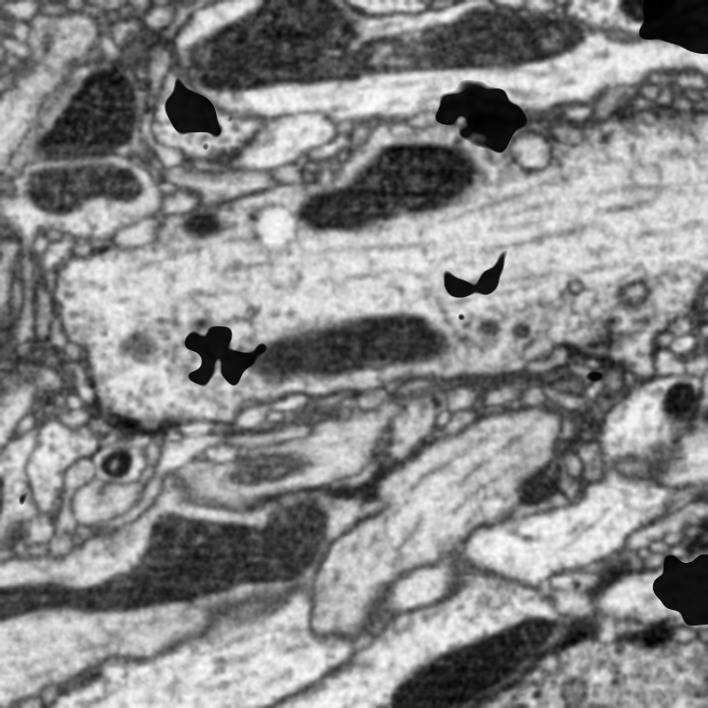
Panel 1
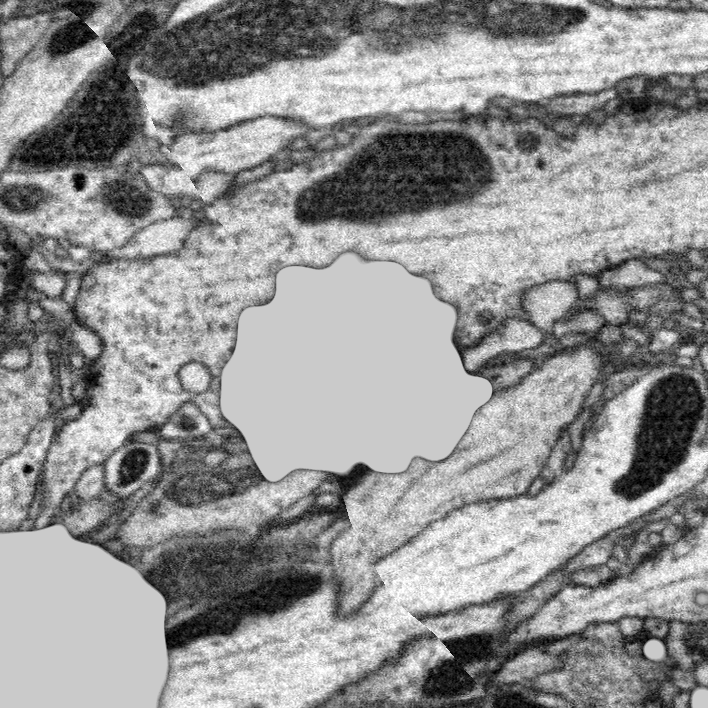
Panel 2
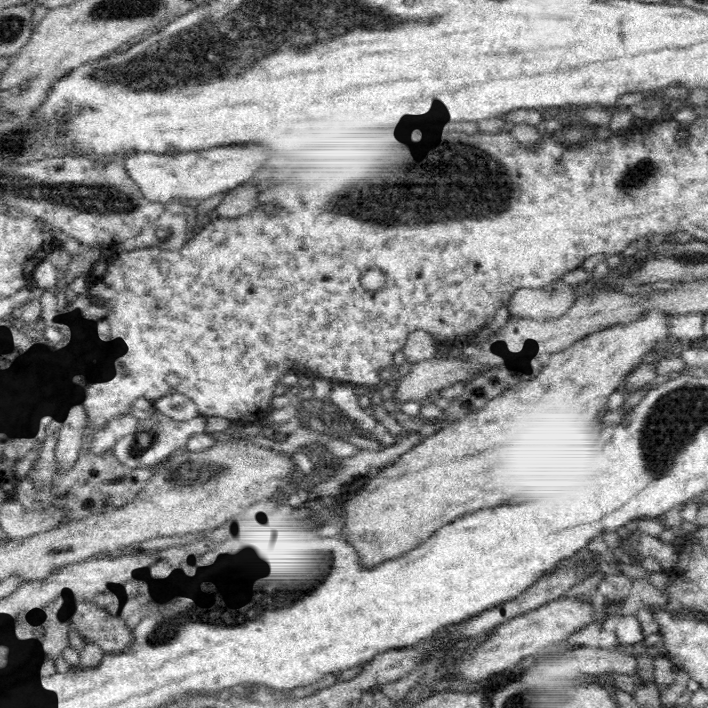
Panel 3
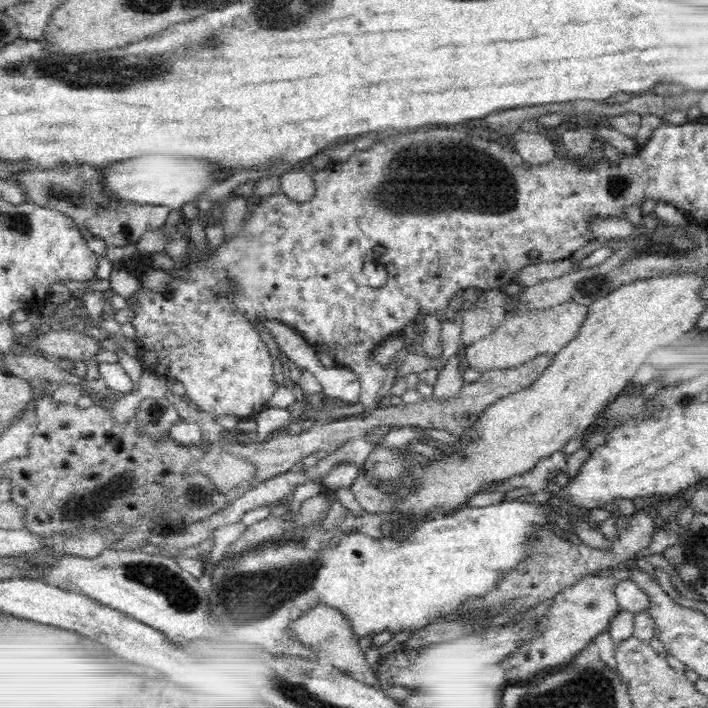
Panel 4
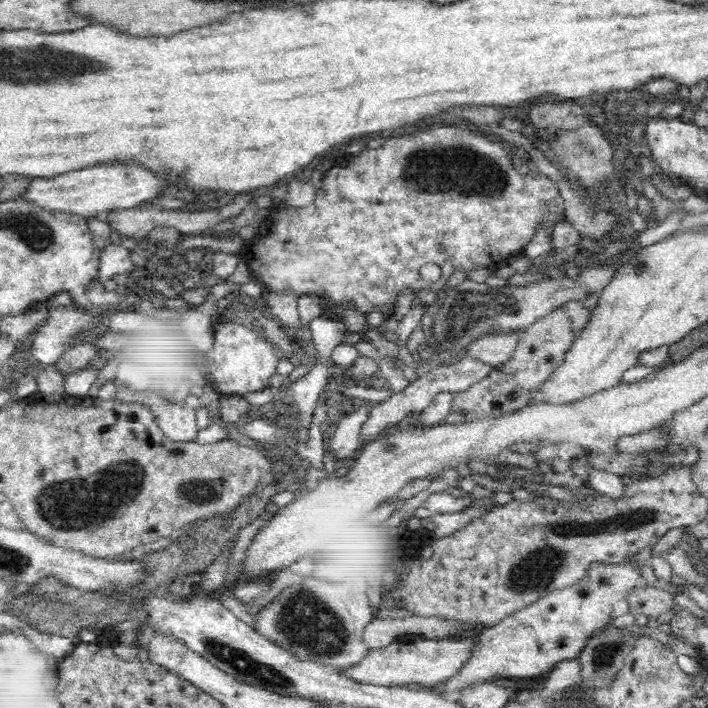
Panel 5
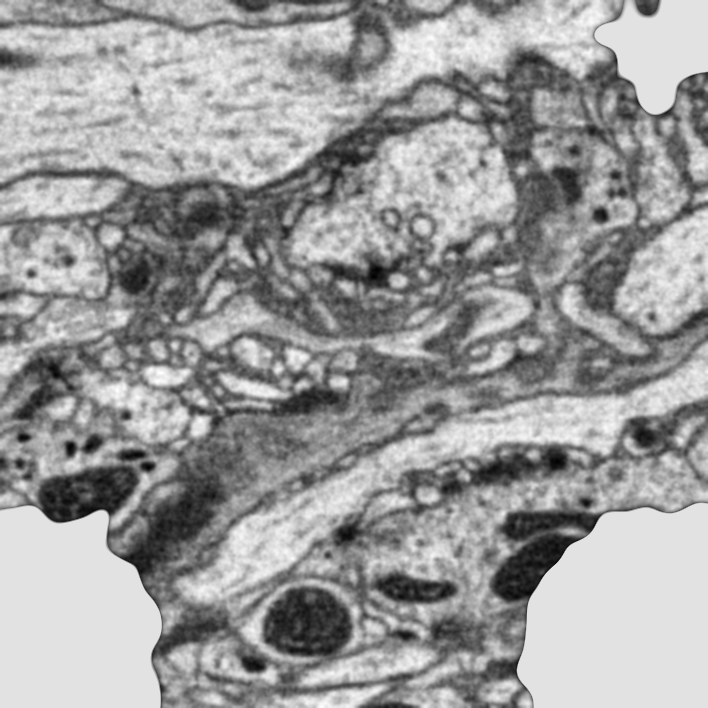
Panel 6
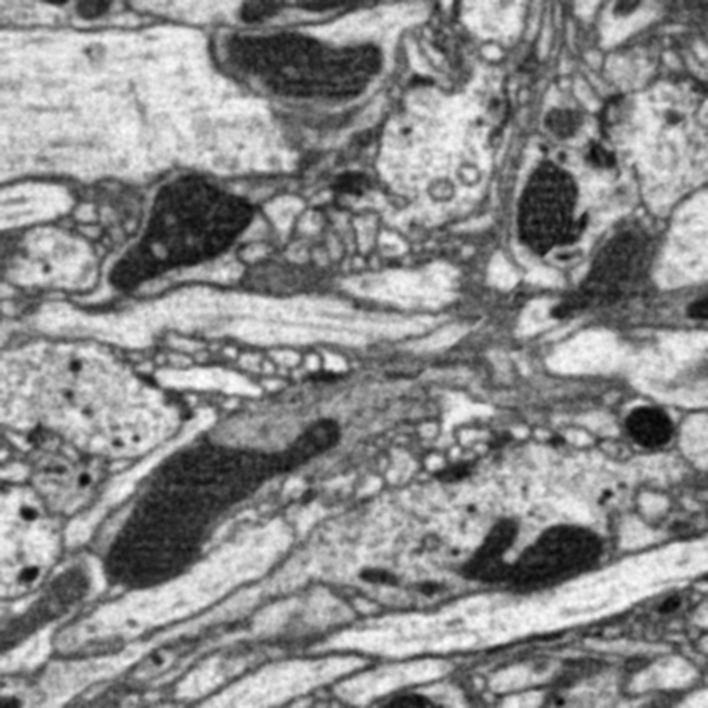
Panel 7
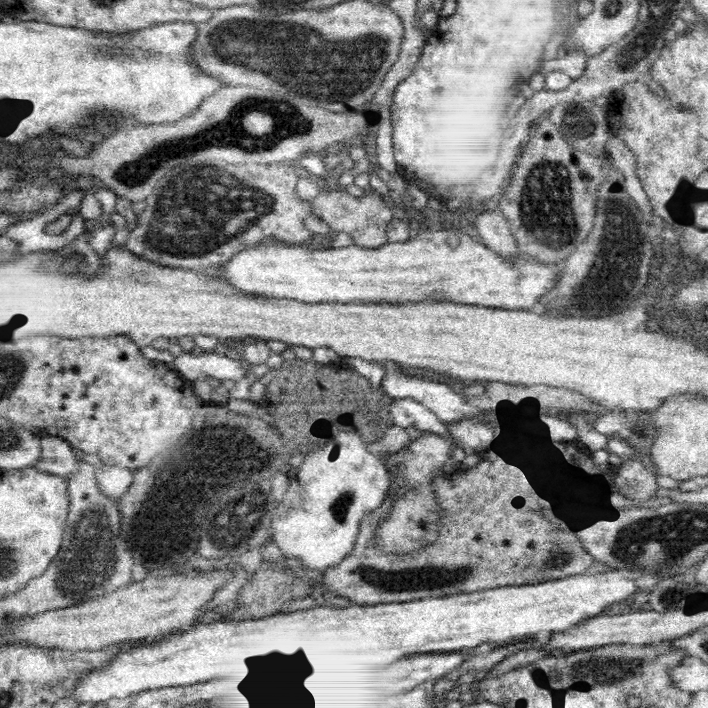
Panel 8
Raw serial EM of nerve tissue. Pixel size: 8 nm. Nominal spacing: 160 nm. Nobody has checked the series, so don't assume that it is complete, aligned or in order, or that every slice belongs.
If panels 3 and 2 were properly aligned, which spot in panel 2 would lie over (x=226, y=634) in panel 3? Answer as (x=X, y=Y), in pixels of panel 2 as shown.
(x=231, y=643)

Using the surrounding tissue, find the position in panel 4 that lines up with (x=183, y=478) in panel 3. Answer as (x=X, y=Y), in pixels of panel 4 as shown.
(x=183, y=478)

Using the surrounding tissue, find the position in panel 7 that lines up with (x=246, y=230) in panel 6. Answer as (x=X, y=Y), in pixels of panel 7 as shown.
(x=239, y=236)

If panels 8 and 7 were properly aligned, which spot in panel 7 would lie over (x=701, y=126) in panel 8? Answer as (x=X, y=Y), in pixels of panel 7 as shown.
(x=707, y=120)

